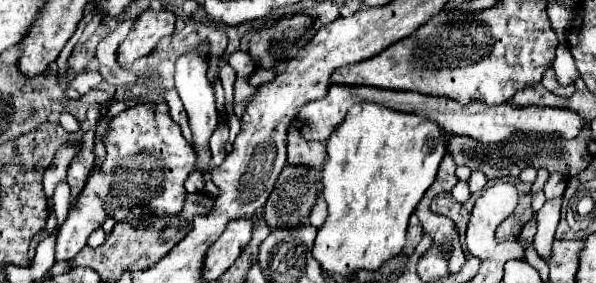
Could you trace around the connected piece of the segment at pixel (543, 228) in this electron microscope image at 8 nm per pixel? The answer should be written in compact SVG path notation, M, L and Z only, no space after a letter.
M561 197L547 199L545 205L535 215L537 219L537 235L535 235L535 249L537 253L547 259L551 251L551 243L555 239L555 229L559 225L559 211L561 211Z

